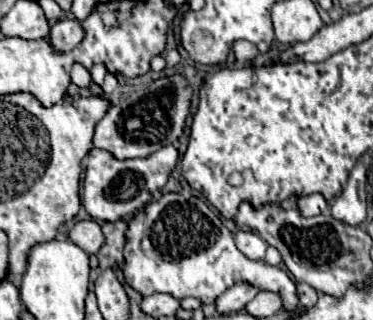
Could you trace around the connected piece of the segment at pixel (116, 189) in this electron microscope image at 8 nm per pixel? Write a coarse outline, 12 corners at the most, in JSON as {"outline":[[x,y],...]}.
{"outline":[[175,146],[117,160],[93,148],[83,206],[95,222],[133,216],[179,160]]}

